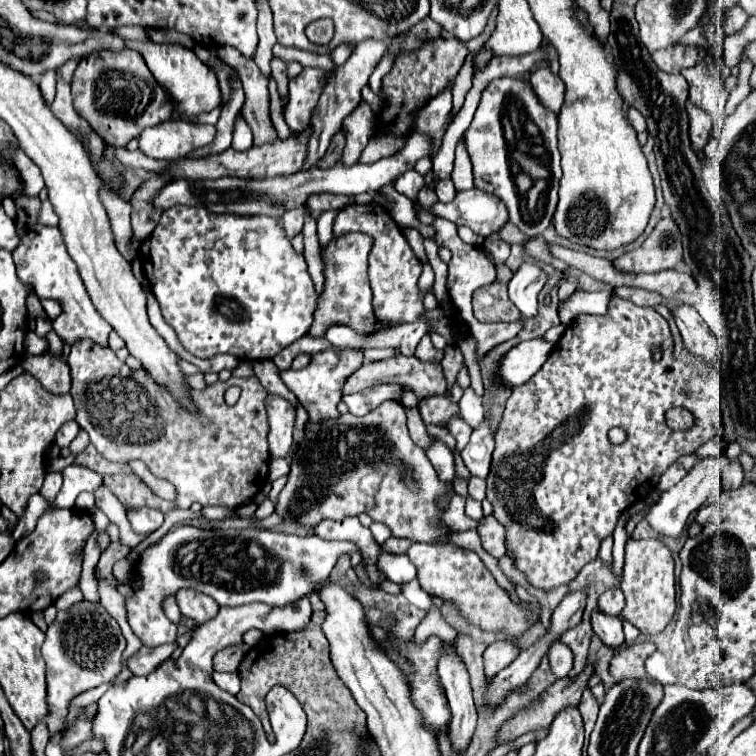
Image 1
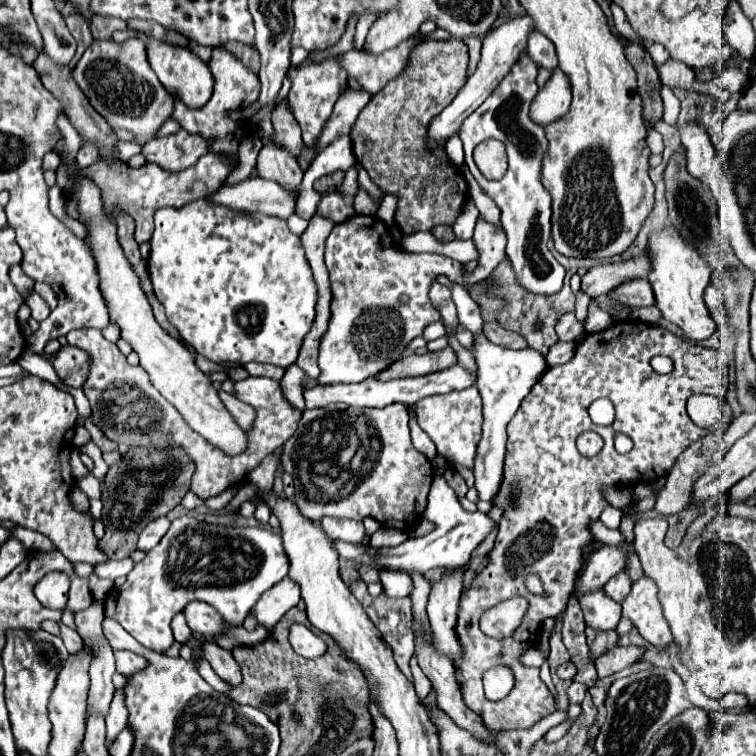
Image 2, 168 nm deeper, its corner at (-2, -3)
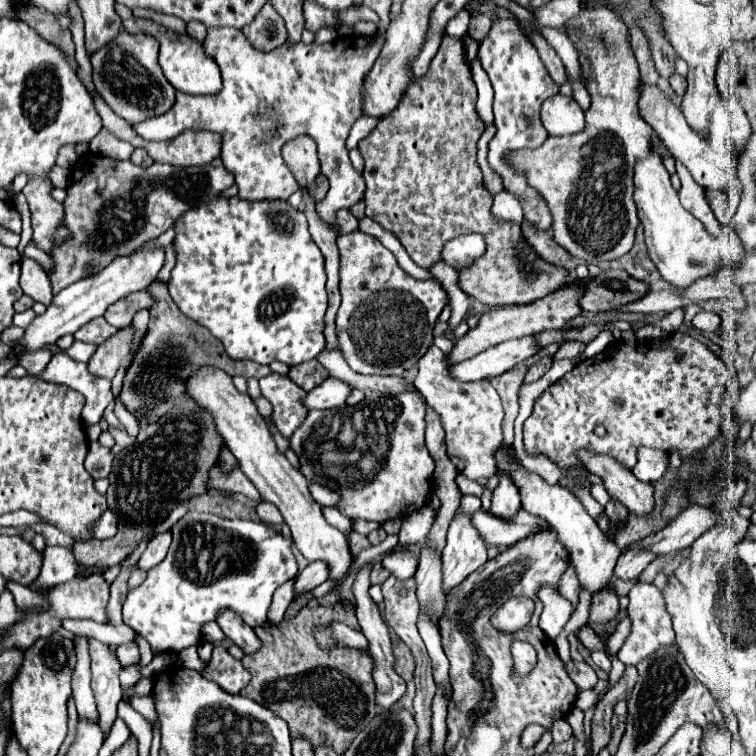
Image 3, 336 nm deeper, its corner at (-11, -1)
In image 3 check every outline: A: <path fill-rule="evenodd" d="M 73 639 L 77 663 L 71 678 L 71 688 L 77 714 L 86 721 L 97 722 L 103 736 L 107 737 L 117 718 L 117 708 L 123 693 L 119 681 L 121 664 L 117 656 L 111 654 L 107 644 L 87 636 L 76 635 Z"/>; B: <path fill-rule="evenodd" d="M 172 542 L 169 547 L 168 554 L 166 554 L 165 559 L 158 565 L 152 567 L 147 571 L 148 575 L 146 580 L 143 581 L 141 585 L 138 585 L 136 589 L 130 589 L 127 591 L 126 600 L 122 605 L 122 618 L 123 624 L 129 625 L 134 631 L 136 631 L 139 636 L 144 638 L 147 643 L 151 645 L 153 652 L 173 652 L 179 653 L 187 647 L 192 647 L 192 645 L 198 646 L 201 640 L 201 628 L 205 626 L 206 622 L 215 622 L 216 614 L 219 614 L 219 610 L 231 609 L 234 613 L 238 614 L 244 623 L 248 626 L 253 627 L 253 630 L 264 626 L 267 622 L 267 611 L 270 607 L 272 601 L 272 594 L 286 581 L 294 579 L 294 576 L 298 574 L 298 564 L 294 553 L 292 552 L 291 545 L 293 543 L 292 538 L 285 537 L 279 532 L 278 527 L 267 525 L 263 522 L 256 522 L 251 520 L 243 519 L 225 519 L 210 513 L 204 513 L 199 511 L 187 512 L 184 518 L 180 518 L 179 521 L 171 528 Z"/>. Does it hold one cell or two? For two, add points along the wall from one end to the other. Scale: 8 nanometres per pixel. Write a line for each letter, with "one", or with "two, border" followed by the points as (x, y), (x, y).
A: two, border (89, 638), (87, 640), (87, 650), (90, 659), (90, 687), (95, 700), (97, 721)
B: one

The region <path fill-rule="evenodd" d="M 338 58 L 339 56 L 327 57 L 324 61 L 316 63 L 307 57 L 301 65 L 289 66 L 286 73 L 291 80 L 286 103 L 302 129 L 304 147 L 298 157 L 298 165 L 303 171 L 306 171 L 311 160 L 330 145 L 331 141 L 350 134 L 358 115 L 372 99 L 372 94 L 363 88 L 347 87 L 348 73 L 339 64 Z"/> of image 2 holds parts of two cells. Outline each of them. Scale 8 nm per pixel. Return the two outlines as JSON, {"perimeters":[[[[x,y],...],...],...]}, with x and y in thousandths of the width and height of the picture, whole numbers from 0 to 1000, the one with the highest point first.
{"perimeters":[[[[448,74],[433,75],[422,83],[406,75],[393,89],[382,87],[380,102],[385,106],[385,116],[380,126],[378,136],[386,153],[399,171],[402,193],[415,197],[427,175],[430,164],[438,156],[443,135],[451,127],[451,122],[459,116],[460,97],[447,81]]],[[[456,116],[451,127],[443,135],[438,156],[430,164],[427,175],[421,184],[421,190],[415,197],[407,197],[402,193],[394,208],[394,218],[398,225],[405,226],[411,217],[411,212],[430,197],[438,187],[448,181],[463,177],[464,171],[472,161],[474,152],[488,138],[492,124],[485,119]]]]}

